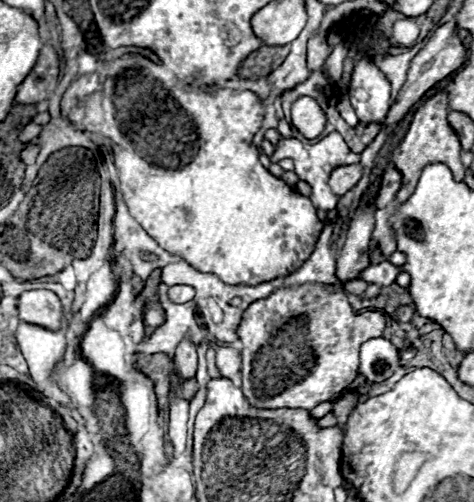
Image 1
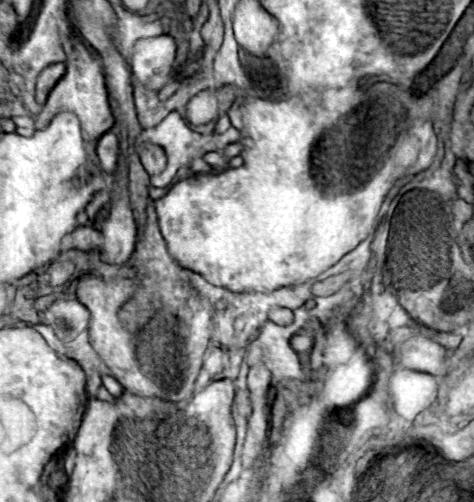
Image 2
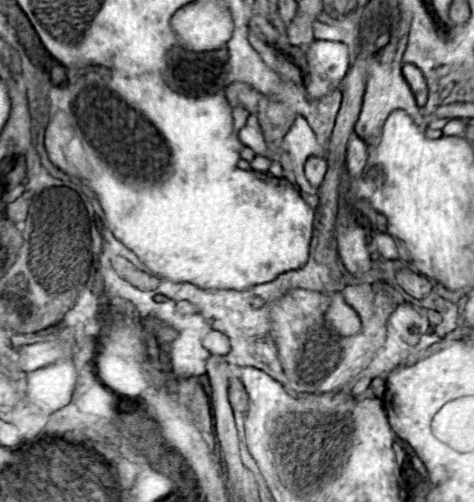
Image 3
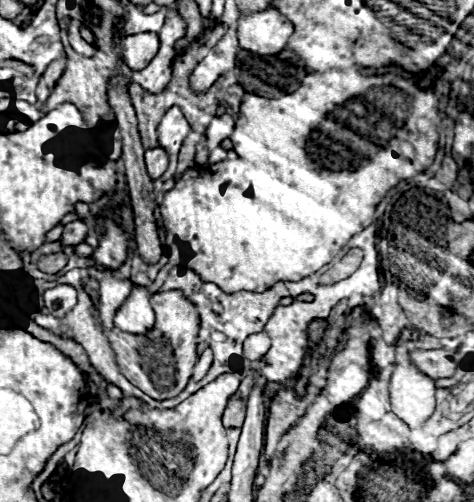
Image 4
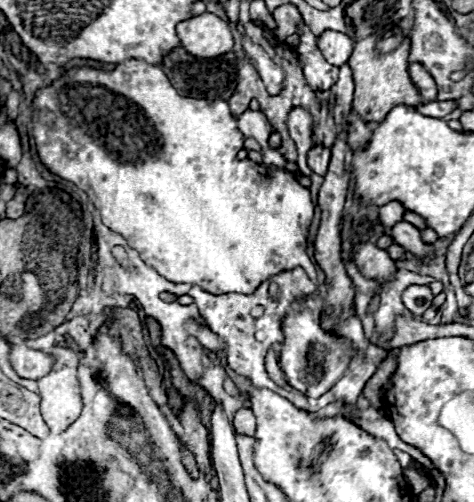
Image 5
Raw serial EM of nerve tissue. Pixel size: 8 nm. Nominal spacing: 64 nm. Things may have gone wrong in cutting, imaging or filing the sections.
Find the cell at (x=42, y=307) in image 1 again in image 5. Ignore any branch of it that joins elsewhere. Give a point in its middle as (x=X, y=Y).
(x=30, y=364)

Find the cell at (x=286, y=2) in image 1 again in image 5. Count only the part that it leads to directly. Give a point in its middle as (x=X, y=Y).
(x=205, y=35)

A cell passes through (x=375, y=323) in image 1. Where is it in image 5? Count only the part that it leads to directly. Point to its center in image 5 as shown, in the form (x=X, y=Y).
(x=312, y=362)

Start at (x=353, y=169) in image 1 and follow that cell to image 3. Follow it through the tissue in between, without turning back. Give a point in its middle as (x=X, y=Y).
(x=315, y=168)

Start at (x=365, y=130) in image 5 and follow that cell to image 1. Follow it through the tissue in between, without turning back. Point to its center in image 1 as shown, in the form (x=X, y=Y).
(x=389, y=186)

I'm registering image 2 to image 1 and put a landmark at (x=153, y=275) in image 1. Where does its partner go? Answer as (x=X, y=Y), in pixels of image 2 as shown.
(x=312, y=304)

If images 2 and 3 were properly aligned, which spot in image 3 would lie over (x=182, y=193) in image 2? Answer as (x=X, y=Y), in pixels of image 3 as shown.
(x=290, y=199)

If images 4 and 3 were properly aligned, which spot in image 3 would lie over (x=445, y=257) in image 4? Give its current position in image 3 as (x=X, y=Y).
(x=31, y=255)

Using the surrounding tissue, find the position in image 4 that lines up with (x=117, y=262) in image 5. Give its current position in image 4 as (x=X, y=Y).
(x=356, y=262)

